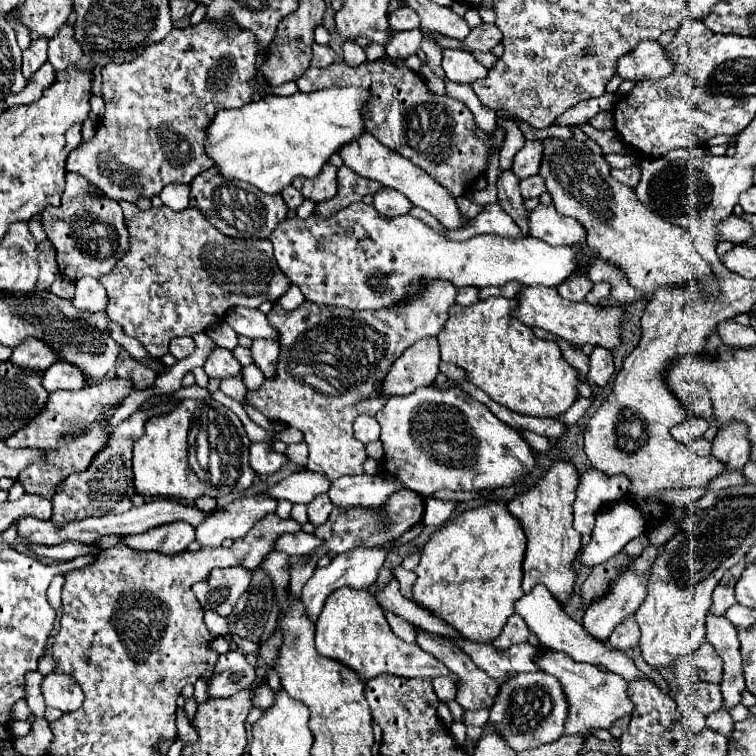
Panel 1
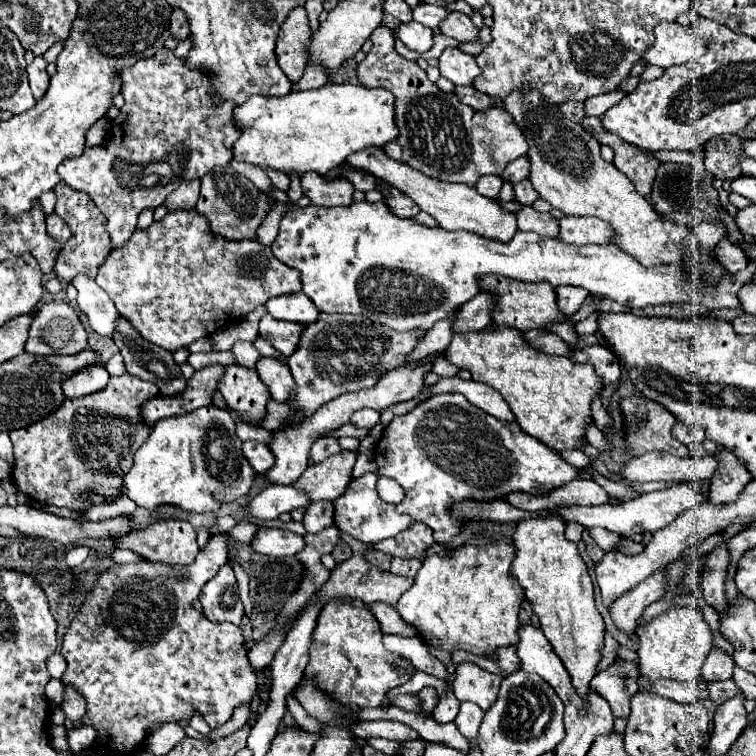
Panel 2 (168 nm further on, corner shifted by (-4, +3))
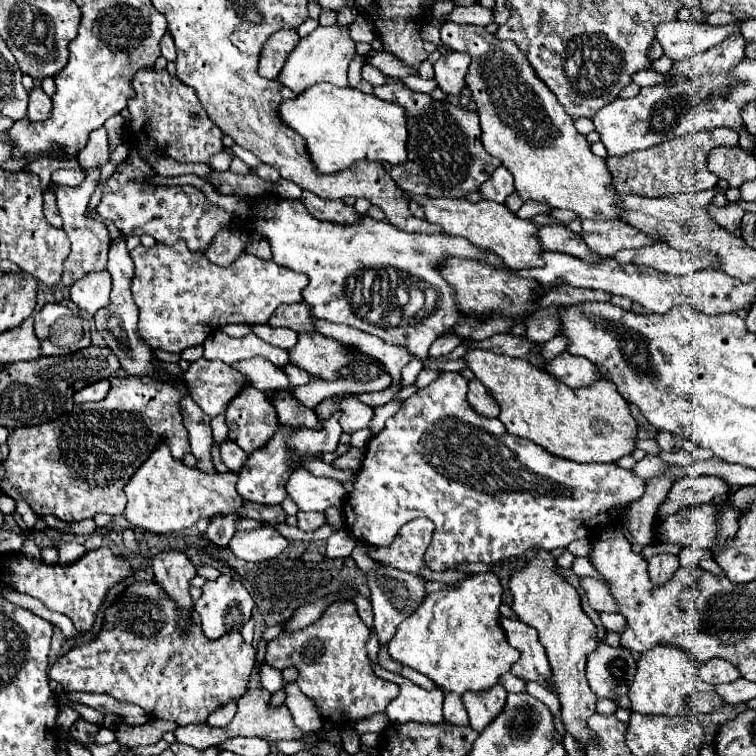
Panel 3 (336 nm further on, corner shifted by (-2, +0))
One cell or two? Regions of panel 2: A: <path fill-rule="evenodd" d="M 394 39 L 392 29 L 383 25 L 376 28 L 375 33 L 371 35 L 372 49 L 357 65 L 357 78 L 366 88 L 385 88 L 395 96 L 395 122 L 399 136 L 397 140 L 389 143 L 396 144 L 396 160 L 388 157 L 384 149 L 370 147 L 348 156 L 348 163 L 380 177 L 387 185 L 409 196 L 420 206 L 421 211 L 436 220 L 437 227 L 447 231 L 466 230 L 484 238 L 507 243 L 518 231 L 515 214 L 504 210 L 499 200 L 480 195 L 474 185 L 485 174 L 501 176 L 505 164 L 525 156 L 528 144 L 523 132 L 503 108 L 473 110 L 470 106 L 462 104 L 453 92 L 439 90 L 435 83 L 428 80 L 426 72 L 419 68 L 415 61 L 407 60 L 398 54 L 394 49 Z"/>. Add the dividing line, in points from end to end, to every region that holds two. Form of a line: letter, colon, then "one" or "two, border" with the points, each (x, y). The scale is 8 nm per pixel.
A: two, border (395, 160), (407, 162), (425, 175), (442, 181), (463, 182), (473, 187)

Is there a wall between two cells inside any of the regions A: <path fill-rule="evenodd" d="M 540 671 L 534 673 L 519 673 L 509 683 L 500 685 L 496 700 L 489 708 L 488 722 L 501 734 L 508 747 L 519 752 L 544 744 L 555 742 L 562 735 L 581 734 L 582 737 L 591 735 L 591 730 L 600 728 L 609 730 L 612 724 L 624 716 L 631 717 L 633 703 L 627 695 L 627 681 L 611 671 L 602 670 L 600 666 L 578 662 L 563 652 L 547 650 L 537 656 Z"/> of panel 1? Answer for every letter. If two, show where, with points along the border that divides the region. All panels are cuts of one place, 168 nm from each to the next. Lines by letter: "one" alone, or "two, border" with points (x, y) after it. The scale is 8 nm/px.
A: two, border (540, 670), (551, 674), (560, 683), (567, 701), (568, 711), (563, 724), (564, 734)

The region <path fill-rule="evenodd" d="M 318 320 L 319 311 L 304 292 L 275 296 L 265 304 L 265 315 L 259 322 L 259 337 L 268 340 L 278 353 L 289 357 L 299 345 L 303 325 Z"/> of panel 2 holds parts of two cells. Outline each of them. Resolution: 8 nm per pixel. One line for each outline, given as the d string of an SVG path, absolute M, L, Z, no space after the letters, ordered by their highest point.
M304 292L271 298L265 304L265 314L272 316L274 320L301 325L312 324L319 320L319 311Z
M268 314L263 315L259 322L259 337L268 340L268 343L271 343L284 357L289 357L297 349L301 331L303 331L303 325L274 320Z

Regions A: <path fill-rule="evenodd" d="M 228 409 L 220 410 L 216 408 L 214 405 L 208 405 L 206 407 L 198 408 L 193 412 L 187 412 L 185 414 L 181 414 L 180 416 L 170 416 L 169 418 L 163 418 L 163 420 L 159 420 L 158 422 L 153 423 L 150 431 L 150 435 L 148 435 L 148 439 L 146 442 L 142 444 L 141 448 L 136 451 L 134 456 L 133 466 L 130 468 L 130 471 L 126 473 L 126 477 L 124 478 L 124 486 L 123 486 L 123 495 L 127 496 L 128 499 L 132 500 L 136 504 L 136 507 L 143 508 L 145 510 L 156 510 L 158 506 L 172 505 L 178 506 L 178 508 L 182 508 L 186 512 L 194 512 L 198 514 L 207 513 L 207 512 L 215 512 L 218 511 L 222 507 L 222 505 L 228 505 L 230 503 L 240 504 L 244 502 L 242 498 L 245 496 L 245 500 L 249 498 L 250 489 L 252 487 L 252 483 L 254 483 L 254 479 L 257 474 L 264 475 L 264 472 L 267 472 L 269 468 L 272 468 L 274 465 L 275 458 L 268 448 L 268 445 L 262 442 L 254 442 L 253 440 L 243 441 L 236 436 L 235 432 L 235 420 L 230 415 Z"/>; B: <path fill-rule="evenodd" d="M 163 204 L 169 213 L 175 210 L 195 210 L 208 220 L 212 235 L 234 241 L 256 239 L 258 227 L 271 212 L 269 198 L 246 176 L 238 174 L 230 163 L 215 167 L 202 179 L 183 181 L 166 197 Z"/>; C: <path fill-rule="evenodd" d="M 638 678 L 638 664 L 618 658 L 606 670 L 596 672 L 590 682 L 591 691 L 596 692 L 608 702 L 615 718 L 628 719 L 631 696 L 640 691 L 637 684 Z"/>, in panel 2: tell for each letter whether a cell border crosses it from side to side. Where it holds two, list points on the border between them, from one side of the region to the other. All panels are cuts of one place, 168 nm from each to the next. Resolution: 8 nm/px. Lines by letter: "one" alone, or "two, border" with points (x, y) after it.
A: two, border (242, 442), (241, 452), (257, 473)
B: two, border (201, 179), (199, 196), (194, 206), (195, 209)
C: one

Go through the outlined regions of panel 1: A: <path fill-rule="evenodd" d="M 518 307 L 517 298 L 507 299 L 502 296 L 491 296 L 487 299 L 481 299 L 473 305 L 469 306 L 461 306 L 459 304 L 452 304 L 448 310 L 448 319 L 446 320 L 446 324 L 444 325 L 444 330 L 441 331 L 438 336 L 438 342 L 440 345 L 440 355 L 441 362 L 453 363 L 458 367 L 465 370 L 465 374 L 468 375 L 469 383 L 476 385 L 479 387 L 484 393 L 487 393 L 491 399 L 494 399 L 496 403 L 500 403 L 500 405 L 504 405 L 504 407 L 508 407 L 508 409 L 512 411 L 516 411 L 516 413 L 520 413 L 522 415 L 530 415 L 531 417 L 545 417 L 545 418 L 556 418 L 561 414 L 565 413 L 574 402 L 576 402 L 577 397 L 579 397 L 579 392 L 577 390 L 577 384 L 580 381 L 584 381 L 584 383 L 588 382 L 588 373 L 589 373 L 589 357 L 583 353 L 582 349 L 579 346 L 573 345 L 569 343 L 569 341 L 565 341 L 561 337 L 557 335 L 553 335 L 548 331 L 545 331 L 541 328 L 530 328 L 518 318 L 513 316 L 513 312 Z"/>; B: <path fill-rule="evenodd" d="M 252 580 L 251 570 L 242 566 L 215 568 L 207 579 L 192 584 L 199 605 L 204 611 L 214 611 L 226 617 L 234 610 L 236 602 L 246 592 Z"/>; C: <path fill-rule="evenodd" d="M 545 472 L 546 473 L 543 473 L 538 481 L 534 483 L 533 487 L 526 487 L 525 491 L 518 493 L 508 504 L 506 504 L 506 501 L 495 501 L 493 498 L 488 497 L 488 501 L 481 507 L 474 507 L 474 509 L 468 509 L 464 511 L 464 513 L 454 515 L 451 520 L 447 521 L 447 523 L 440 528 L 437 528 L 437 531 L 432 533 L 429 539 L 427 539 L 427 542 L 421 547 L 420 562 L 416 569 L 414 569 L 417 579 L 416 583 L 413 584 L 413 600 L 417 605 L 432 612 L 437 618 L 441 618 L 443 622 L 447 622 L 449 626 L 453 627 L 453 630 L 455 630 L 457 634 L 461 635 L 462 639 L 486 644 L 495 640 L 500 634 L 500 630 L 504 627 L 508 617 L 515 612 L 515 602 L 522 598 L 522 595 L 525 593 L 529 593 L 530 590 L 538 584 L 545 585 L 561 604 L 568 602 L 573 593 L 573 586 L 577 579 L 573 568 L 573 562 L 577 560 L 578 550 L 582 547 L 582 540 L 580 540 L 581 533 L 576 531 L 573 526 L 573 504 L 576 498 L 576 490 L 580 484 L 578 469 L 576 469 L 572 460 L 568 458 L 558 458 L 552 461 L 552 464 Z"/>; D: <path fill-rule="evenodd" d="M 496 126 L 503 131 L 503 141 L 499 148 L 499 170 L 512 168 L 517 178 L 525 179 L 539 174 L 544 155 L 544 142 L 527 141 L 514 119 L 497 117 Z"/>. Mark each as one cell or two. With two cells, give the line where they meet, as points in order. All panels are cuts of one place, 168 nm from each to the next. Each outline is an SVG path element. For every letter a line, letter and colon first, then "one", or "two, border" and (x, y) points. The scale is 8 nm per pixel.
A: two, border (533, 328), (539, 338), (551, 339), (559, 347), (561, 356), (575, 370), (579, 381)
B: one
C: two, border (508, 504), (508, 510), (516, 518), (526, 539), (520, 564), (521, 588), (525, 592)
D: two, border (526, 140), (515, 153), (511, 167)

